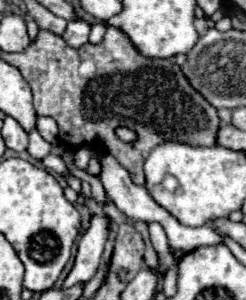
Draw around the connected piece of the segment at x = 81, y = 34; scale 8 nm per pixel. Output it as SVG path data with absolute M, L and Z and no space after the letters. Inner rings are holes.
M76 20L76 22L68 22L68 28L62 34L62 38L68 46L80 48L82 44L88 42L88 34L90 34L90 24L82 22L82 20Z

